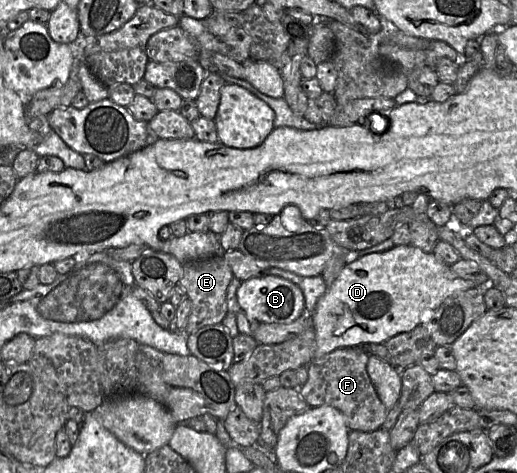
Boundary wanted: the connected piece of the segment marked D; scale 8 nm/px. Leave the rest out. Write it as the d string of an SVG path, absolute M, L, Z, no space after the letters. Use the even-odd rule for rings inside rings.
M395 245L386 251L367 254L346 264L338 277L317 302L312 313L315 330L313 359L321 358L334 350L361 347L366 343L384 343L391 337L413 330L421 324L421 313L426 309L437 310L449 296L459 291L478 287L473 281L459 278L450 266L433 253L409 245Z

